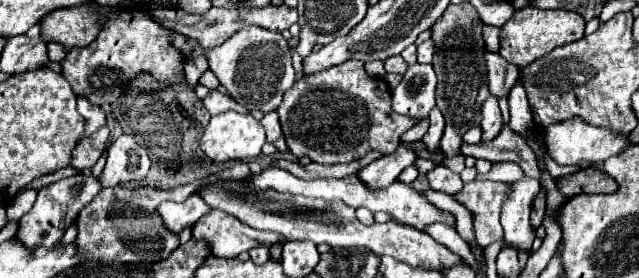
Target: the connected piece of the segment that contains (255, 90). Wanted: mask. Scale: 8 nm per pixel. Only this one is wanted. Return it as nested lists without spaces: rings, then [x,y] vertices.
[[[244,26],[232,38],[228,38],[222,46],[216,46],[208,52],[200,48],[200,44],[192,38],[184,38],[182,34],[176,36],[176,46],[184,50],[184,56],[202,54],[208,58],[210,70],[218,76],[220,84],[228,90],[228,94],[248,110],[272,112],[280,106],[282,94],[294,84],[294,68],[292,68],[292,54],[288,42],[282,34],[270,32],[262,26]]]

